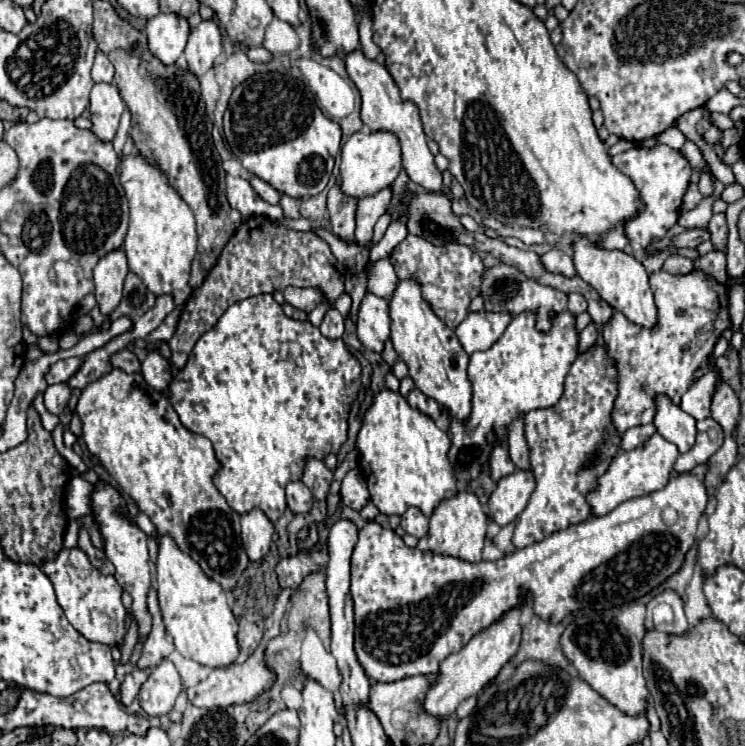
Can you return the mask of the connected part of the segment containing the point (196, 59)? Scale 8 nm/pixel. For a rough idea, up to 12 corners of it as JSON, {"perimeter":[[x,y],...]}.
{"perimeter":[[214,19],[190,31],[186,61],[202,77],[222,55]]}

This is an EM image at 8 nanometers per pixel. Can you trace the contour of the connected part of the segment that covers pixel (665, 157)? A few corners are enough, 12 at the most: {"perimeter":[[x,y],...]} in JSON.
{"perimeter":[[666,145],[612,157],[646,203],[624,225],[634,253],[678,221],[692,165]]}

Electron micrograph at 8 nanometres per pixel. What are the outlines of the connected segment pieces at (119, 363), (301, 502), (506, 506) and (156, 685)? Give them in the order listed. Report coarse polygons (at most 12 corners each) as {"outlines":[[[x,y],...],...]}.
{"outlines":[[[128,349],[114,353],[110,365],[126,373],[140,371],[140,361]],[[302,481],[286,485],[286,501],[292,513],[312,507],[312,493]],[[516,471],[498,481],[488,515],[500,527],[528,505],[534,475]],[[170,659],[152,669],[138,693],[144,713],[170,713],[180,675]]]}

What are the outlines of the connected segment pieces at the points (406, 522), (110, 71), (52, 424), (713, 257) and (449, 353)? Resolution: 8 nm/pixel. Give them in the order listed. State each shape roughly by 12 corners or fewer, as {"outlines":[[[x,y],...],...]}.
{"outlines":[[[416,507],[402,515],[408,535],[418,539],[428,533],[428,517]],[[96,51],[92,79],[112,83],[114,65],[108,55]],[[42,393],[34,401],[34,409],[42,419],[44,429],[52,433],[60,421],[48,413],[42,403]],[[720,251],[694,261],[716,283],[726,283],[726,255]],[[416,277],[388,301],[390,339],[416,387],[466,419],[472,385],[456,333]]]}

